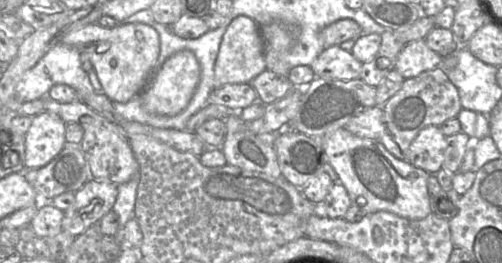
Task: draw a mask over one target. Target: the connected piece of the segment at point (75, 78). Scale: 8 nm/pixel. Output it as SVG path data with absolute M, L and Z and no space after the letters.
M61 42L54 43L37 64L23 74L16 86L16 95L21 104L28 103L45 98L50 88L56 84L68 85L75 89L78 94L95 93L88 73L81 67L80 52Z

